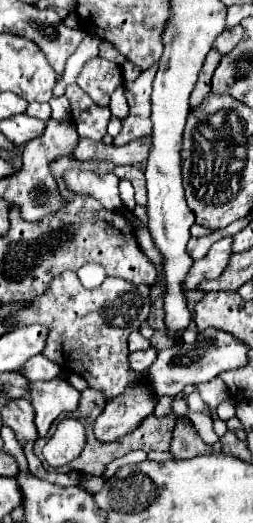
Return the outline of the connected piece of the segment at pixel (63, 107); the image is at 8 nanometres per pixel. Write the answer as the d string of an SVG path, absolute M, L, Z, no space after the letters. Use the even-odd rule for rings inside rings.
M65 95L59 97L52 97L49 101L52 110L52 119L54 120L68 120L71 122L70 104Z

